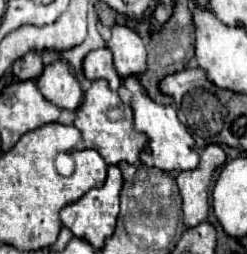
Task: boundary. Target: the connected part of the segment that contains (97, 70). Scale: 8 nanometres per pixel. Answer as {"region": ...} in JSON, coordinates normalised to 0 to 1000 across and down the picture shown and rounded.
{"region":[[[437,189],[372,197],[372,205],[340,228],[332,276],[340,276],[340,299],[348,299],[356,315],[397,315],[397,307],[437,315],[445,354],[478,354],[478,339],[486,339],[486,299],[478,299],[470,276],[462,276],[453,213],[445,213]]]}

